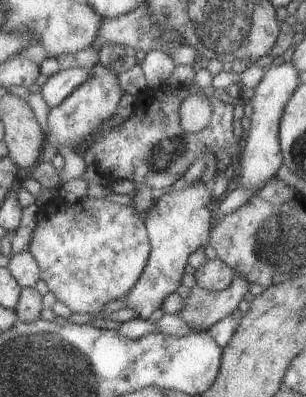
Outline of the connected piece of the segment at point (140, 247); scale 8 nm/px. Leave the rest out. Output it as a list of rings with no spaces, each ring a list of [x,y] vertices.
[[[87,195],[77,205],[65,205],[61,198],[55,198],[38,207],[37,223],[28,245],[28,252],[35,258],[38,274],[53,293],[57,302],[63,303],[72,312],[89,313],[101,316],[106,311],[105,303],[114,299],[123,299],[124,295],[139,279],[150,252],[149,238],[144,221],[135,208],[103,198]]]

